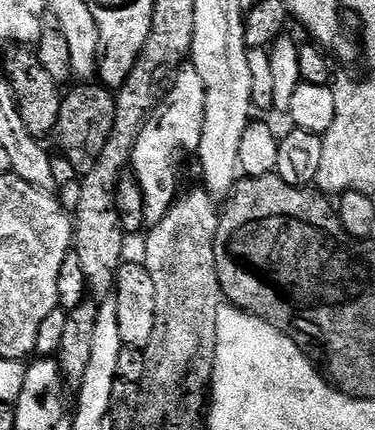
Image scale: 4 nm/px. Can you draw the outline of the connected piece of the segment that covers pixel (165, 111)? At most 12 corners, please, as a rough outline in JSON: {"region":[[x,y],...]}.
{"region":[[178,70],[130,165],[147,226],[179,196],[178,168],[204,135],[204,79]]}

